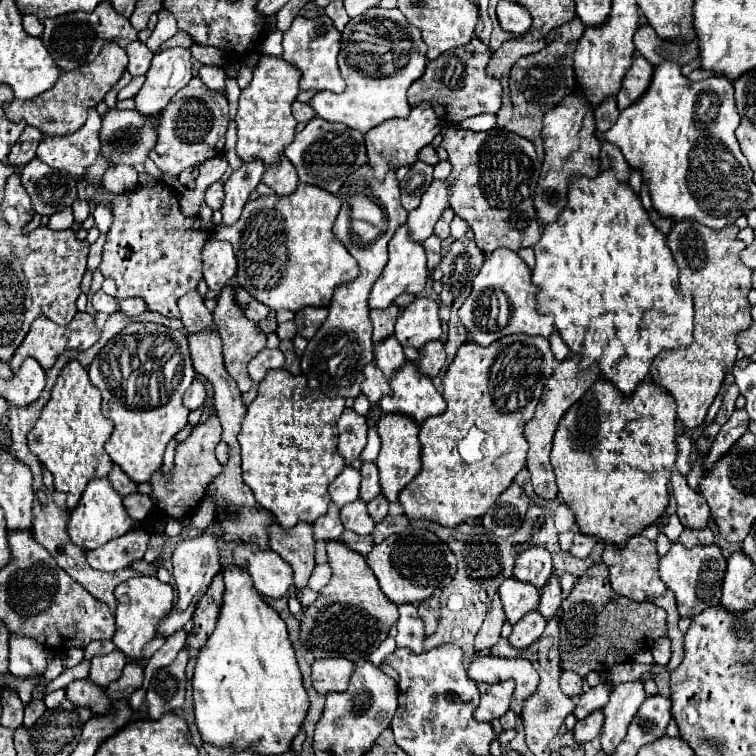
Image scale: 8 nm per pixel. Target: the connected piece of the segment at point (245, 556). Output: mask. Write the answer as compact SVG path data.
M237 546L233 562L249 572L253 586L265 598L281 598L293 584L293 572L273 550L259 550L255 546Z

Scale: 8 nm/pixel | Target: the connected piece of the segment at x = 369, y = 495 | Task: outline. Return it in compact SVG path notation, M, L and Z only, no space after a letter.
M363 464L361 466L361 474L363 474L363 482L361 482L361 490L359 490L359 498L363 502L373 500L381 490L379 490L379 472L375 464Z

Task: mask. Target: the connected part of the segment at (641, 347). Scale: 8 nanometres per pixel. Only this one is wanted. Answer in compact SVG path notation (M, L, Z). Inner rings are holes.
M603 172L597 178L579 178L577 176L571 180L567 208L559 214L557 222L543 228L541 240L535 244L535 256L537 256L537 264L533 268L533 282L541 288L537 294L539 312L555 316L555 330L561 334L561 340L567 344L571 354L577 354L581 358L581 366L599 364L603 378L613 382L623 394L633 394L633 388L637 388L643 380L647 380L651 362L661 350L679 350L679 348L685 348L691 344L693 300L691 300L689 292L679 292L679 268L671 256L671 250L667 248L665 236L651 224L645 208L641 206L639 196L629 188L629 184L617 182L617 178L613 178L613 172Z

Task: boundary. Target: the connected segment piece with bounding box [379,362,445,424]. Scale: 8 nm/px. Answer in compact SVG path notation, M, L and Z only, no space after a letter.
M407 362L391 378L391 396L383 396L379 406L383 414L403 414L421 424L425 418L443 414L445 400L437 394L433 382L417 372L417 368Z

